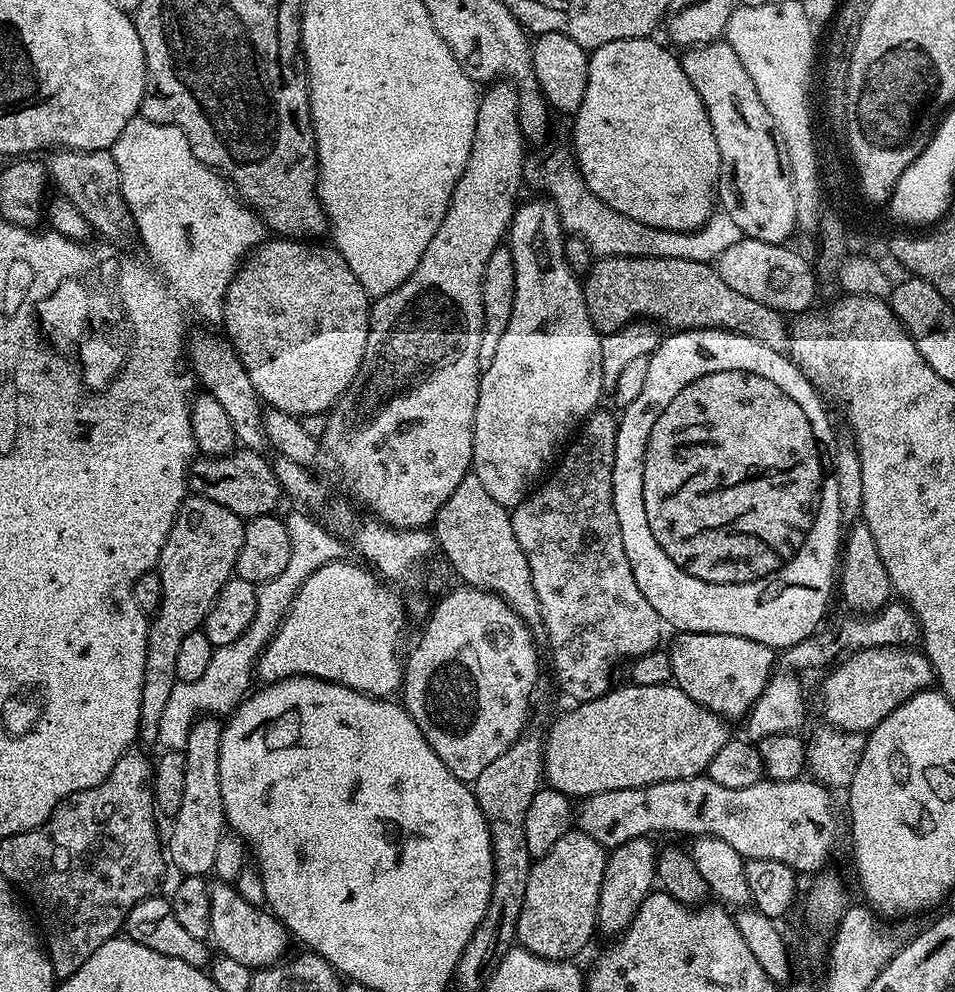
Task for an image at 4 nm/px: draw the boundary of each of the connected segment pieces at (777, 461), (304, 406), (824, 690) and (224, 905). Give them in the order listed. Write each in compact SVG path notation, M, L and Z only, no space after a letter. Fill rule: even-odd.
M689 328L689 329L687 329L687 330L676 330L676 331L673 331L673 332L672 332L672 333L671 333L671 334L668 334L668 335L665 335L665 336L664 336L664 337L663 337L663 339L661 339L661 341L660 341L660 345L659 345L659 346L658 346L658 347L657 347L657 348L655 348L655 350L653 350L653 352L652 352L652 354L651 354L651 356L649 356L649 357L648 357L648 369L647 369L647 370L646 370L646 382L645 382L645 383L644 383L644 385L642 385L642 394L638 394L638 398L634 398L634 402L630 402L630 403L629 403L629 404L627 404L627 405L626 405L626 407L625 407L625 408L624 408L624 409L623 409L623 412L624 412L624 417L623 417L623 416L622 416L622 415L621 415L621 416L620 416L620 417L619 417L619 420L618 420L618 423L617 423L617 426L616 426L616 453L615 453L615 454L614 454L614 474L613 474L613 475L612 475L612 493L613 493L613 494L614 494L614 510L615 510L615 511L616 511L616 513L617 513L617 514L618 514L618 526L619 526L619 527L620 527L620 529L621 529L621 530L622 530L622 546L626 546L626 558L630 558L630 566L631 566L631 567L632 567L632 569L633 569L633 570L634 570L634 582L638 582L638 590L642 590L642 594L646 594L646 602L650 602L650 606L654 606L654 610L655 610L655 611L656 611L656 613L657 613L657 614L658 614L658 615L659 615L659 616L660 616L660 619L661 619L661 621L663 621L663 623L664 623L664 624L665 624L665 625L668 625L668 624L673 624L673 626L674 626L674 627L676 627L676 630L679 630L679 631L680 631L680 632L705 632L705 633L706 633L706 634L734 634L734 635L735 635L735 636L737 636L737 637L738 637L738 638L750 638L750 639L751 639L751 640L753 640L753 641L754 641L754 642L762 642L762 646L770 646L770 647L771 647L771 648L772 648L772 649L773 649L773 650L783 650L783 649L785 649L785 648L789 648L789 647L790 647L790 646L794 646L794 645L795 645L795 644L797 644L797 643L798 643L798 642L802 642L802 641L803 641L803 640L807 640L807 639L808 639L808 637L810 637L810 636L815 636L815 635L817 635L817 632L818 632L818 629L819 629L819 628L816 628L816 627L818 627L818 626L819 626L819 624L820 624L820 619L822 619L822 618L823 618L823 616L824 616L824 611L826 611L826 610L827 610L827 608L828 608L828 599L830 599L830 598L831 598L831 596L832 596L832 592L833 592L833 596L834 596L834 581L835 581L835 580L836 580L836 579L837 579L837 576L838 576L838 557L839 557L839 556L840 556L840 555L841 555L841 552L842 552L842 525L841 525L841 522L840 522L840 503L839 503L839 502L838 502L838 478L837 478L837 477L836 477L836 475L835 475L835 474L834 474L834 470L833 470L833 469L832 469L832 458L833 458L833 453L832 453L832 452L831 452L831 451L830 451L830 450L832 450L832 449L835 449L835 446L836 446L836 436L835 436L835 435L834 435L834 431L833 431L833 432L832 432L832 420L831 420L831 418L830 418L830 417L828 417L828 412L827 412L827 410L826 410L826 409L824 409L824 407L826 407L826 404L825 404L825 401L824 401L824 400L823 400L823 399L822 399L822 397L821 397L821 395L820 395L820 393L819 393L819 392L817 392L817 391L816 391L816 388L815 388L815 386L814 386L814 385L812 385L812 384L811 384L811 382L810 382L810 381L809 381L809 380L807 380L807 379L806 379L806 377L805 377L805 376L804 376L804 375L803 375L803 374L802 374L802 370L801 370L801 369L800 369L800 368L799 368L799 366L798 366L798 365L797 365L797 364L794 364L794 363L792 363L792 361L791 361L791 359L789 359L789 357L788 357L788 356L787 356L787 355L785 355L785 353L782 353L782 352L775 352L775 351L774 351L774 350L770 350L770 346L762 346L762 342L758 342L758 341L757 341L757 340L755 340L755 339L754 339L754 338L746 338L746 337L745 337L745 336L743 336L743 335L742 335L742 334L734 334L734 333L733 333L733 332L725 332L725 331L724 331L724 329L723 329L723 328Z
M271 238L265 239L245 259L241 268L236 271L236 277L230 282L230 286L224 295L224 315L222 317L222 325L228 331L227 339L230 341L232 348L238 354L238 358L242 362L242 366L250 374L250 382L254 382L254 390L260 395L261 401L269 408L277 408L291 416L299 416L301 418L309 418L308 416L316 416L327 413L332 405L340 399L341 394L347 390L354 382L354 378L358 374L358 370L364 361L366 354L366 342L368 341L368 323L372 317L370 311L370 297L362 286L362 282L358 282L358 278L354 274L354 270L350 270L350 266L339 252L329 250L323 252L320 248L311 248L311 243L305 242L300 238Z
M915 647L861 648L849 656L852 657L842 661L820 688L820 708L828 719L825 721L843 732L869 733L899 704L933 687L932 663Z
M216 882L211 885L210 894L210 940L215 951L221 956L235 958L242 966L253 970L269 968L285 959L290 933L271 911L251 904L242 893L228 882Z

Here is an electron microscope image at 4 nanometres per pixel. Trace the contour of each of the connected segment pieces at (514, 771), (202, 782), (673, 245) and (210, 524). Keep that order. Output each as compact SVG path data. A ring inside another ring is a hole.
M525 734L516 740L478 778L474 781L476 801L488 823L488 833L492 839L494 854L494 886L492 897L500 900L512 900L516 892L524 886L524 876L530 878L534 858L530 850L526 850L526 810L530 806L530 798L542 787L542 777L545 775L544 746L541 737Z
M204 714L194 722L190 738L182 750L186 758L186 783L182 806L171 821L172 833L166 836L166 856L184 876L207 877L213 871L218 842L226 834L222 782L218 778L218 750L224 724L215 715Z
M569 149L552 151L542 164L542 182L558 210L559 222L567 235L576 236L585 242L595 259L612 256L682 258L684 261L714 262L729 246L744 238L730 216L723 211L713 213L703 227L693 232L666 231L664 228L646 226L634 222L624 214L618 214L589 191L581 178L575 157Z
M189 495L182 502L174 526L164 543L158 571L162 582L162 602L148 625L148 653L144 667L144 685L140 703L139 739L145 745L160 739L162 712L176 685L176 656L182 638L203 625L218 590L226 586L236 571L236 559L242 550L245 521L238 514L218 506L205 496Z

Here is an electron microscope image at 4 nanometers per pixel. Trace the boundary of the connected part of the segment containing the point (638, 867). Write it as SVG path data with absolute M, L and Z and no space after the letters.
M639 836L622 846L611 849L607 853L608 861L606 870L602 874L602 890L598 894L598 910L596 911L596 922L599 931L605 932L608 938L616 938L628 929L630 922L636 917L636 911L640 909L640 903L653 891L656 879L656 858L658 855L657 845L651 844L648 836Z

